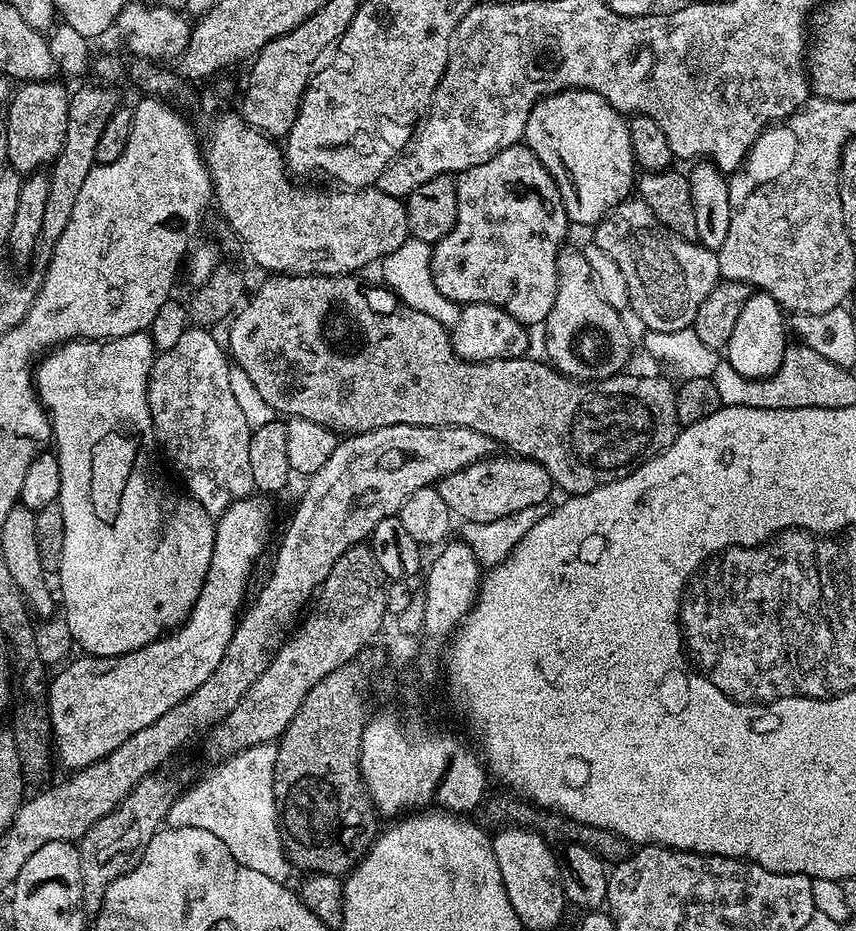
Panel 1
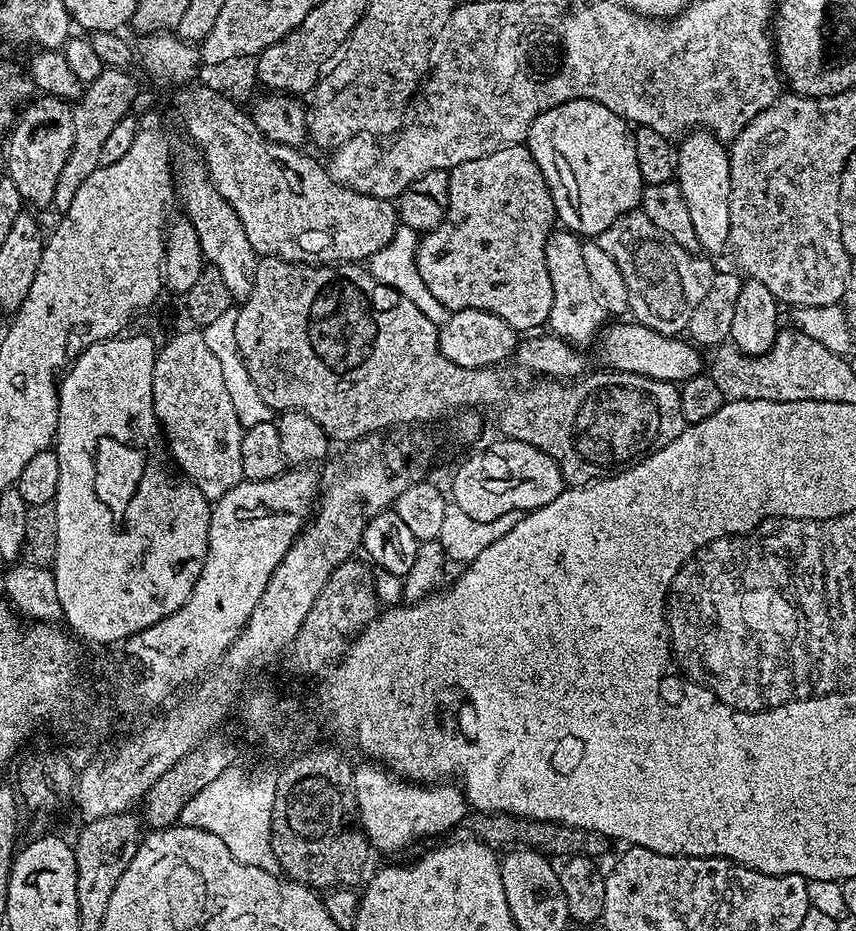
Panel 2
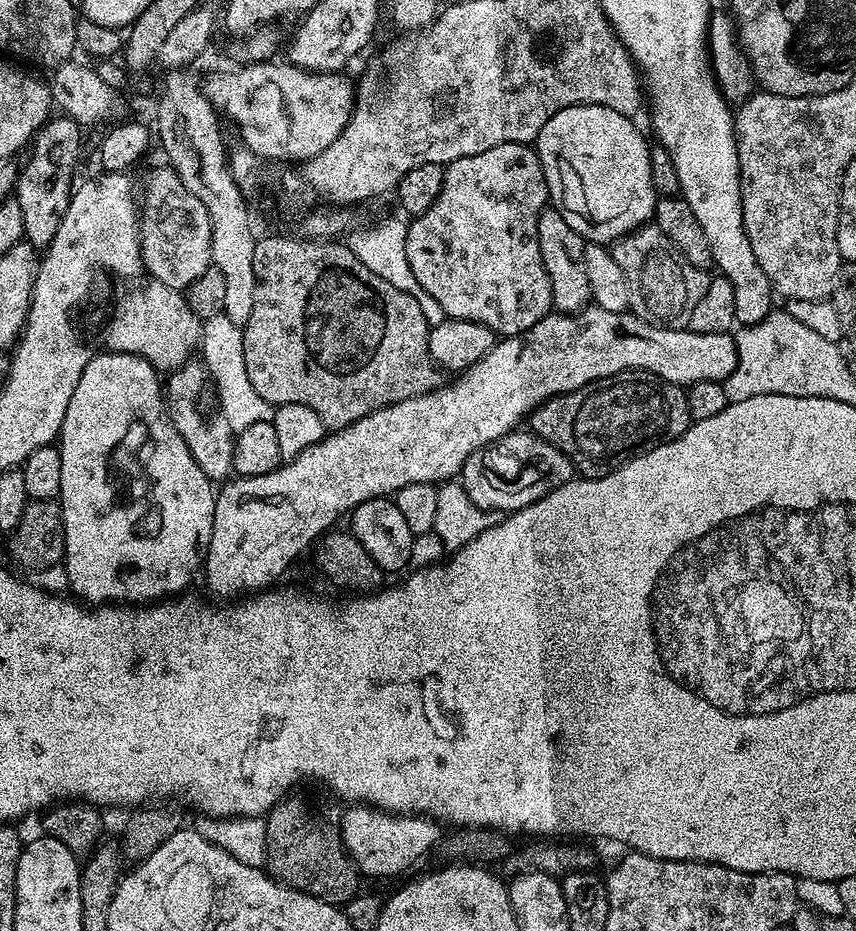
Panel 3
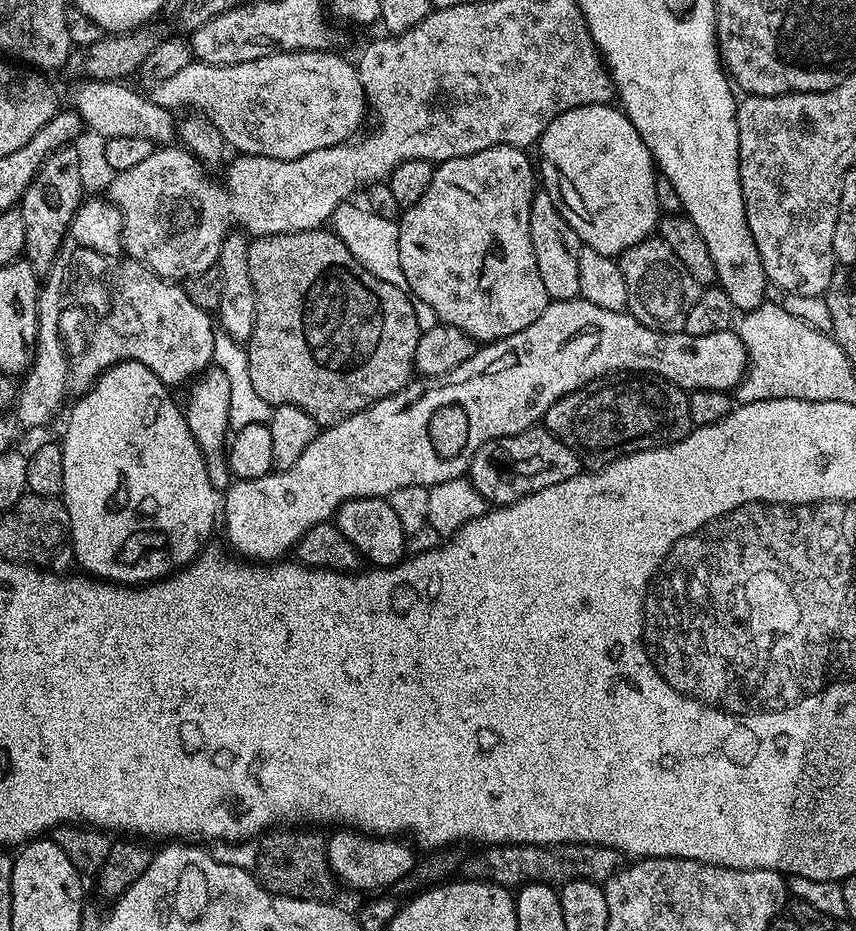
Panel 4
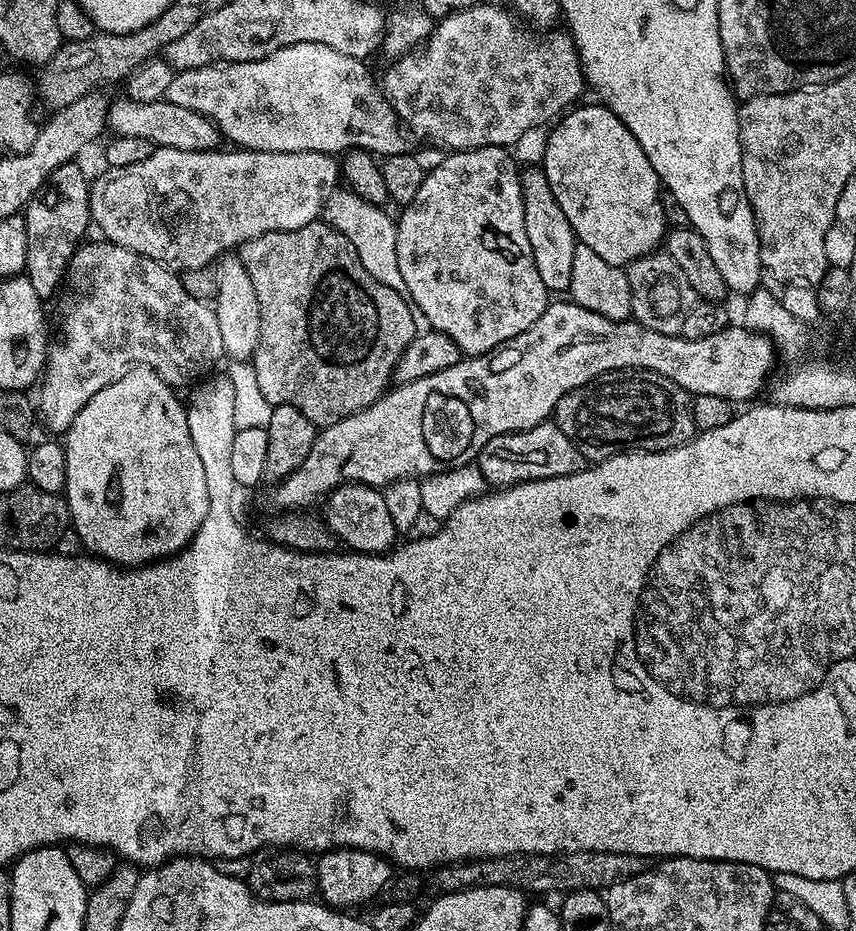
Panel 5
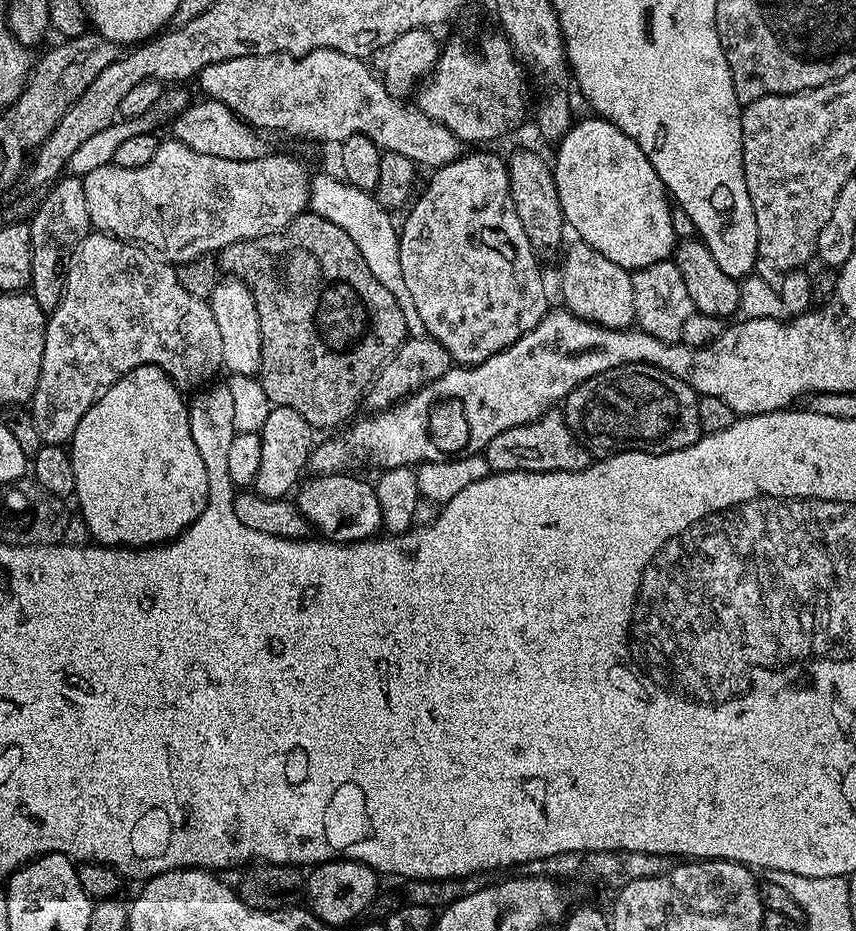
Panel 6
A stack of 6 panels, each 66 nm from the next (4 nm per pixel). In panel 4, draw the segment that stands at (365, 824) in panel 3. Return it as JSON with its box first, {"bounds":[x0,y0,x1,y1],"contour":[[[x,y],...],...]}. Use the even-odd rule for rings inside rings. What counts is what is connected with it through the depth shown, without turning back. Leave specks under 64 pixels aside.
{"bounds":[326,830,418,894],"contour":[[[336,830],[326,840],[328,865],[337,881],[349,884],[364,894],[372,894],[377,890],[388,890],[400,881],[406,873],[417,867],[418,859],[412,853],[413,845],[400,838],[373,836],[355,830]]]}

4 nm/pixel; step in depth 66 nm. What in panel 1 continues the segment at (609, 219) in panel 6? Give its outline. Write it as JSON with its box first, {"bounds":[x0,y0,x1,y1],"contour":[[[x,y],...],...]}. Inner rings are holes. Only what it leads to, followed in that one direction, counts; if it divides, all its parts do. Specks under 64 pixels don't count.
{"bounds":[523,88,638,226],"contour":[[[585,88],[556,92],[530,110],[523,143],[550,170],[573,225],[595,226],[633,195],[638,180],[625,113]]]}

